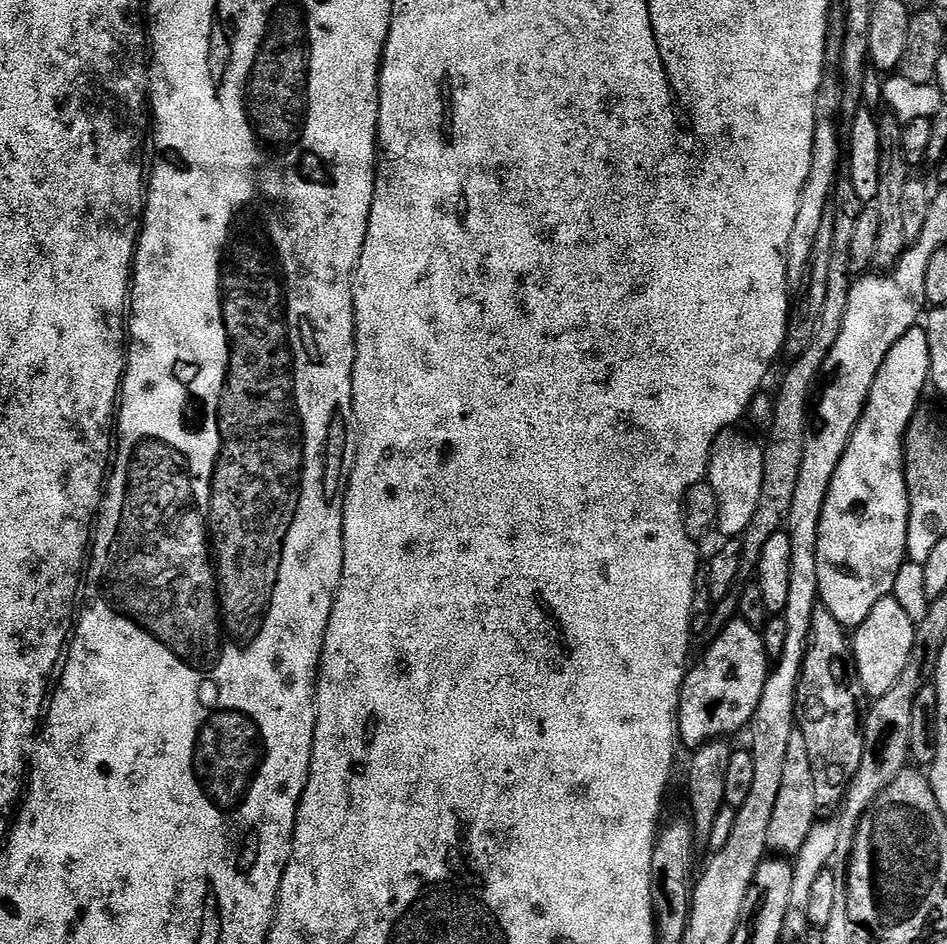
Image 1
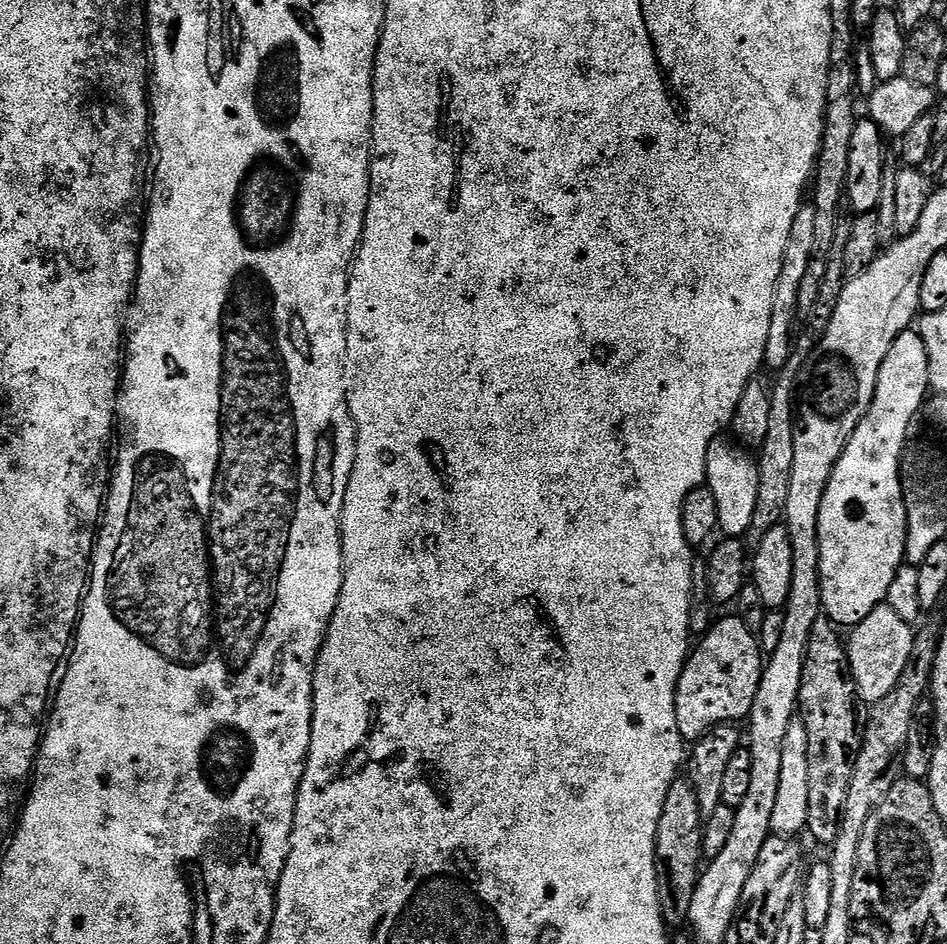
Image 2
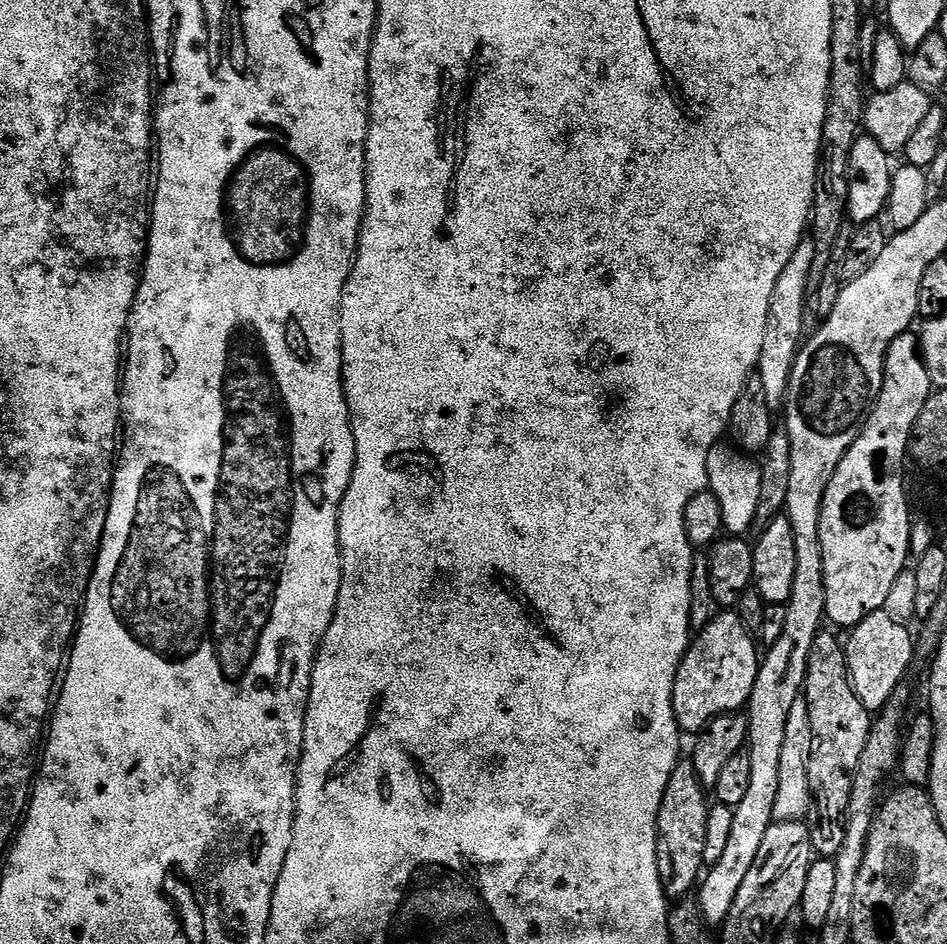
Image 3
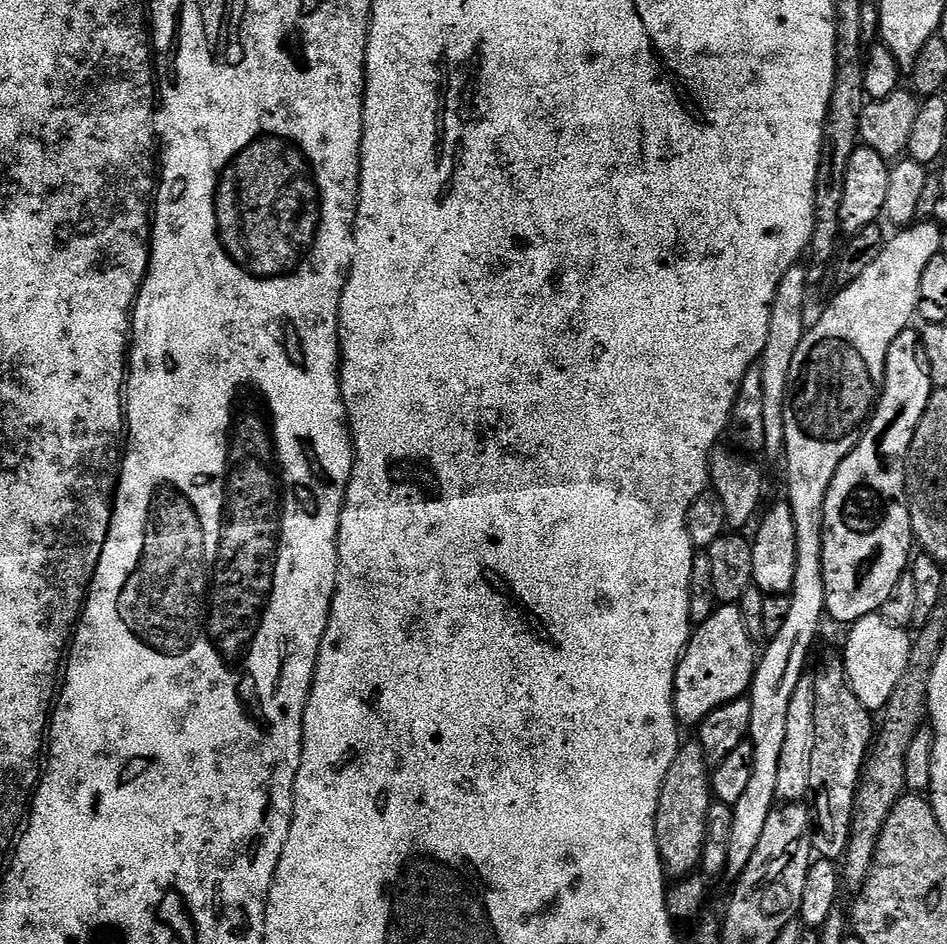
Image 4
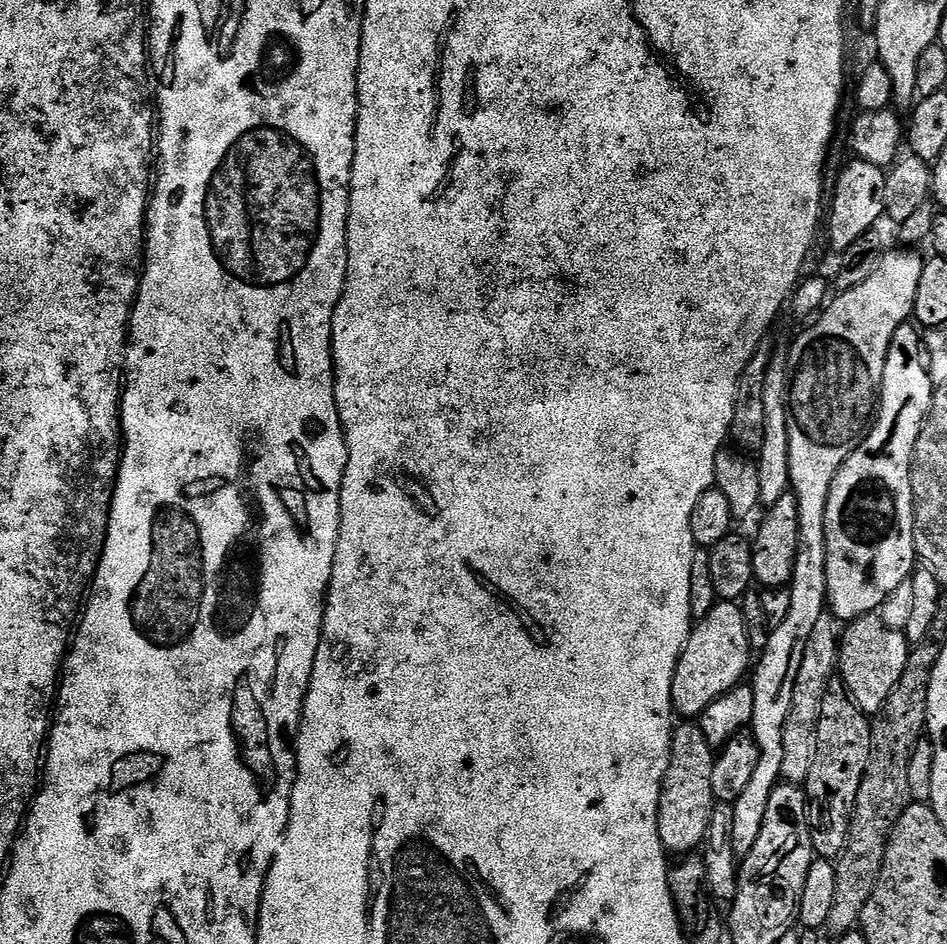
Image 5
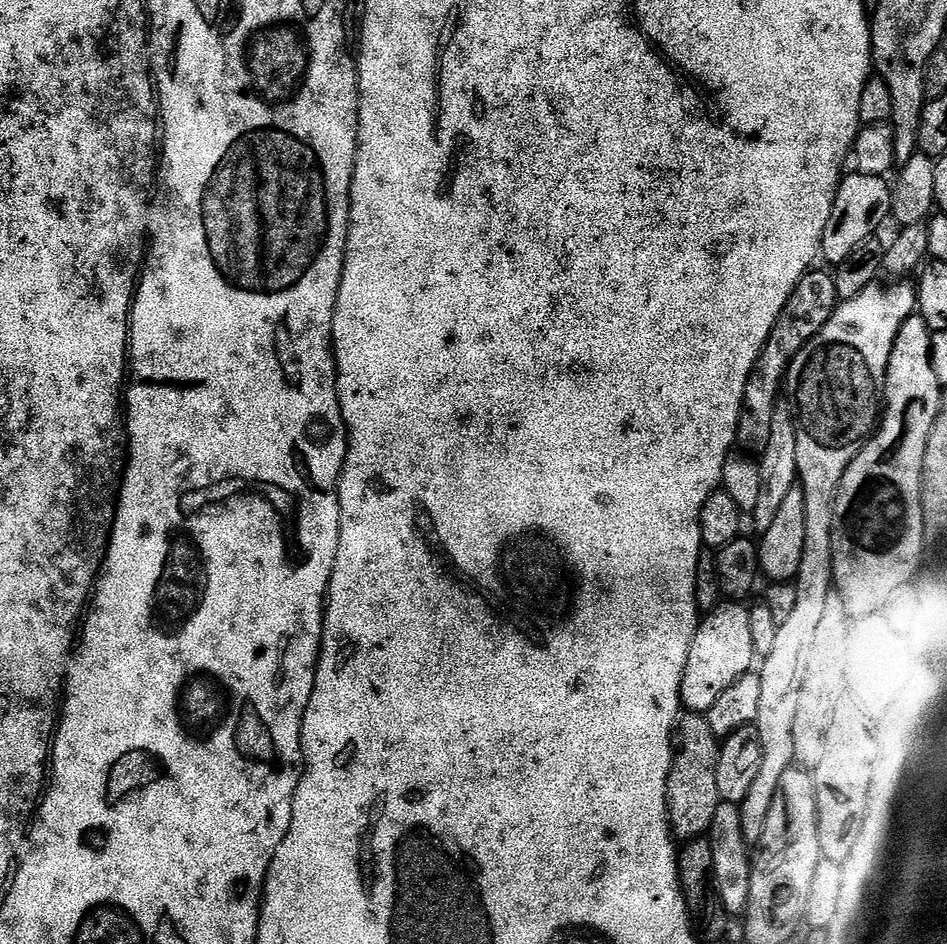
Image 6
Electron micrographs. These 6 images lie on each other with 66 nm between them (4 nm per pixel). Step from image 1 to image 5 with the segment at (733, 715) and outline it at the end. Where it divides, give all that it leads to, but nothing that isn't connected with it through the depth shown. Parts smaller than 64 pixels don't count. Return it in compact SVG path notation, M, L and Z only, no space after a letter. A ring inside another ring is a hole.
M736 602L716 603L710 614L706 614L706 618L702 618L693 627L680 655L672 683L675 715L680 718L699 718L710 702L722 698L722 694L737 687L743 681L740 679L749 675L748 654L747 624L741 605Z

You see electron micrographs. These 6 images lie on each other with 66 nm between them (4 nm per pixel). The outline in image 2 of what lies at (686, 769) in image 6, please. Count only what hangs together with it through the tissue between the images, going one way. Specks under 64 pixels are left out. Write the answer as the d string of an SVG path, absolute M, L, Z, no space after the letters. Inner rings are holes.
M678 778L666 794L666 802L662 806L662 818L658 818L656 835L658 902L667 927L674 928L687 921L690 902L694 902L694 890L700 881L703 850L704 830L698 800L692 789L692 783L686 778Z

